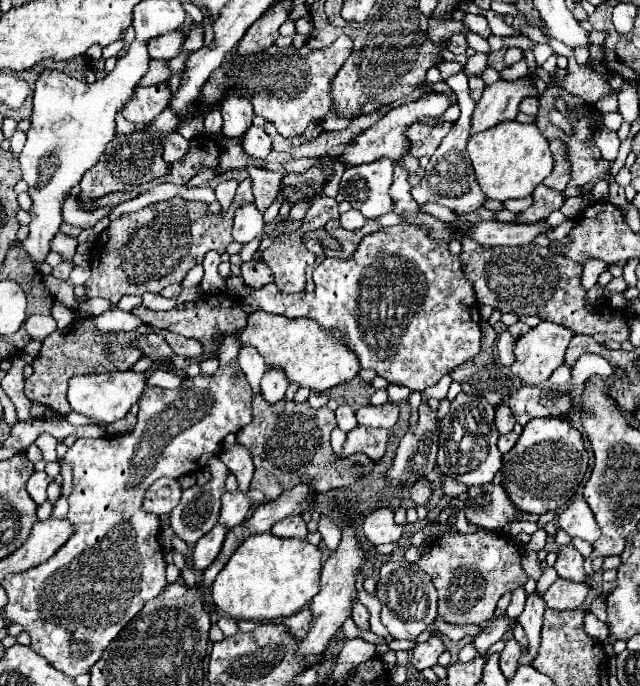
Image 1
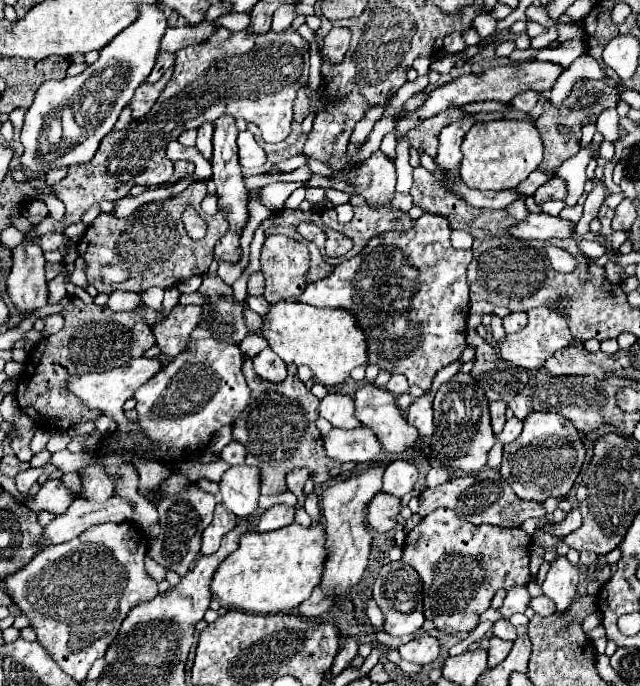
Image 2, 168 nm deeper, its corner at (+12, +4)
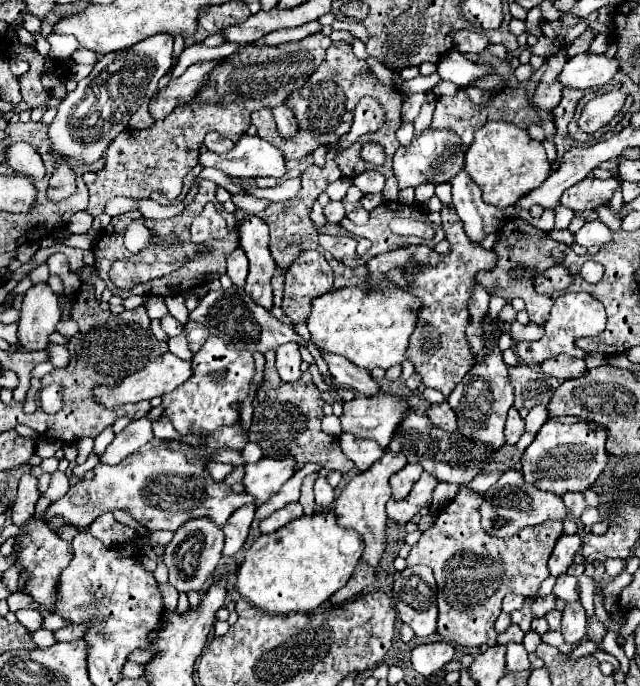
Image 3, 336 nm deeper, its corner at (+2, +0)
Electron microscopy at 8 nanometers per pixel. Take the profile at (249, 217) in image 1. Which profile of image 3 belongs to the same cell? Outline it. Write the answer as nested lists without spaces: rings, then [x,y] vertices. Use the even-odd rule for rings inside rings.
[[[236,248],[228,258],[226,258],[226,274],[230,276],[232,284],[236,288],[244,288],[246,284],[246,274],[248,274],[248,262],[246,262],[246,254],[242,248]]]

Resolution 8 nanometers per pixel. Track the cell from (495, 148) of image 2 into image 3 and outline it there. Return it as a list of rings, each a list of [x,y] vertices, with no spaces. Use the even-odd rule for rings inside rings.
[[[500,120],[486,122],[476,132],[474,142],[466,152],[466,172],[472,182],[480,186],[484,202],[496,208],[508,208],[550,176],[550,164],[540,142],[530,138],[526,130]]]

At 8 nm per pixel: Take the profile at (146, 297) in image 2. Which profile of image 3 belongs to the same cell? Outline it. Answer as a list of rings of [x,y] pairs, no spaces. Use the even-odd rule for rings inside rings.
[[[172,316],[162,318],[162,328],[164,328],[164,332],[168,336],[178,336],[182,332],[182,324],[176,318],[172,318]]]

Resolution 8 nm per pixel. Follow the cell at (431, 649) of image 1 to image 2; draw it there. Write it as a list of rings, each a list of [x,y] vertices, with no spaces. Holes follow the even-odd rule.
[[[420,636],[420,638],[414,638],[410,640],[408,644],[400,646],[398,648],[400,652],[400,658],[402,660],[408,660],[408,662],[414,662],[414,664],[430,664],[436,660],[438,652],[440,652],[440,646],[438,646],[438,640],[434,636]]]

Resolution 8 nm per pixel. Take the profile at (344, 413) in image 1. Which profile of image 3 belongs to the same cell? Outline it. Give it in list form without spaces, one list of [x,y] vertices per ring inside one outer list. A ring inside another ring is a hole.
[[[382,390],[376,396],[356,396],[344,404],[344,414],[340,418],[342,430],[358,438],[376,440],[386,448],[394,436],[394,430],[408,418],[412,408],[412,398],[404,400],[396,394]]]

